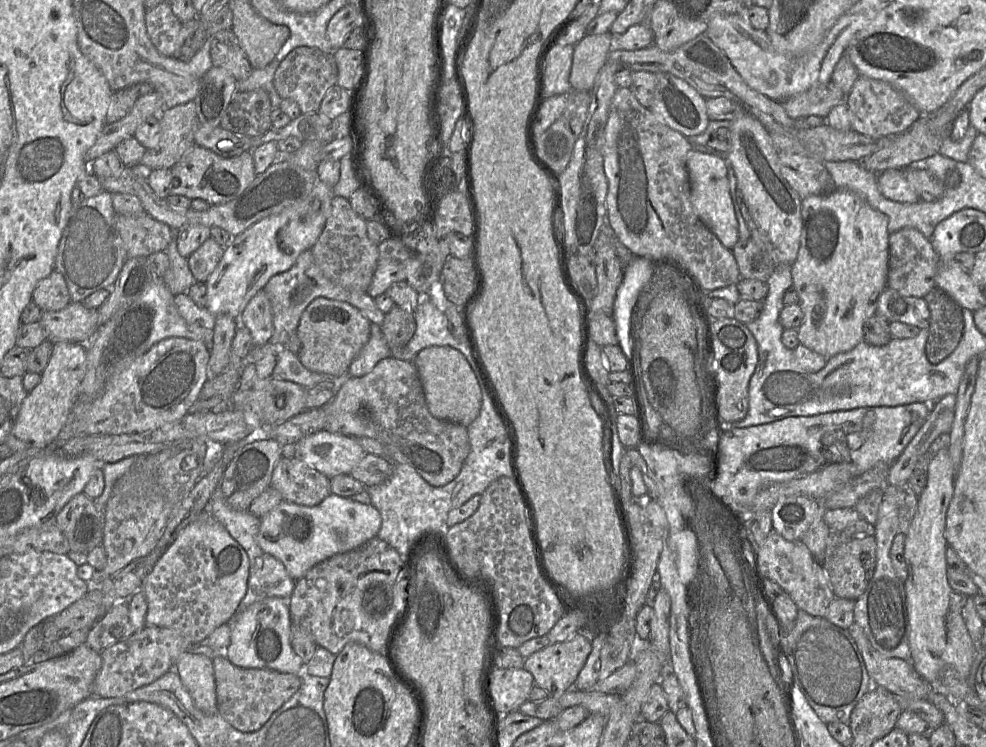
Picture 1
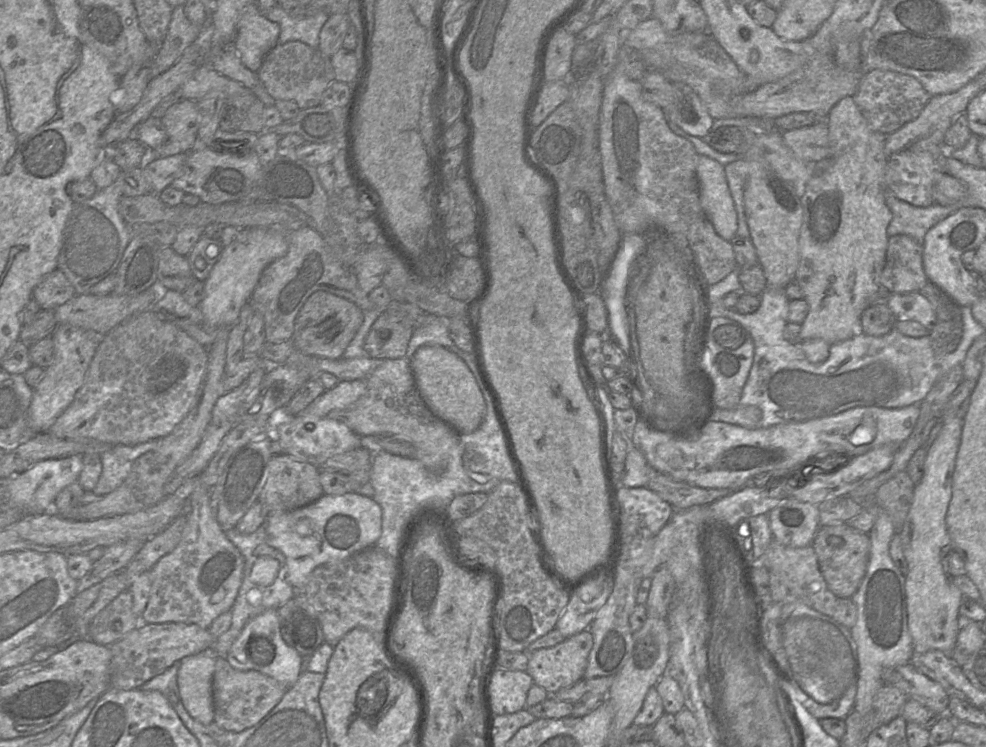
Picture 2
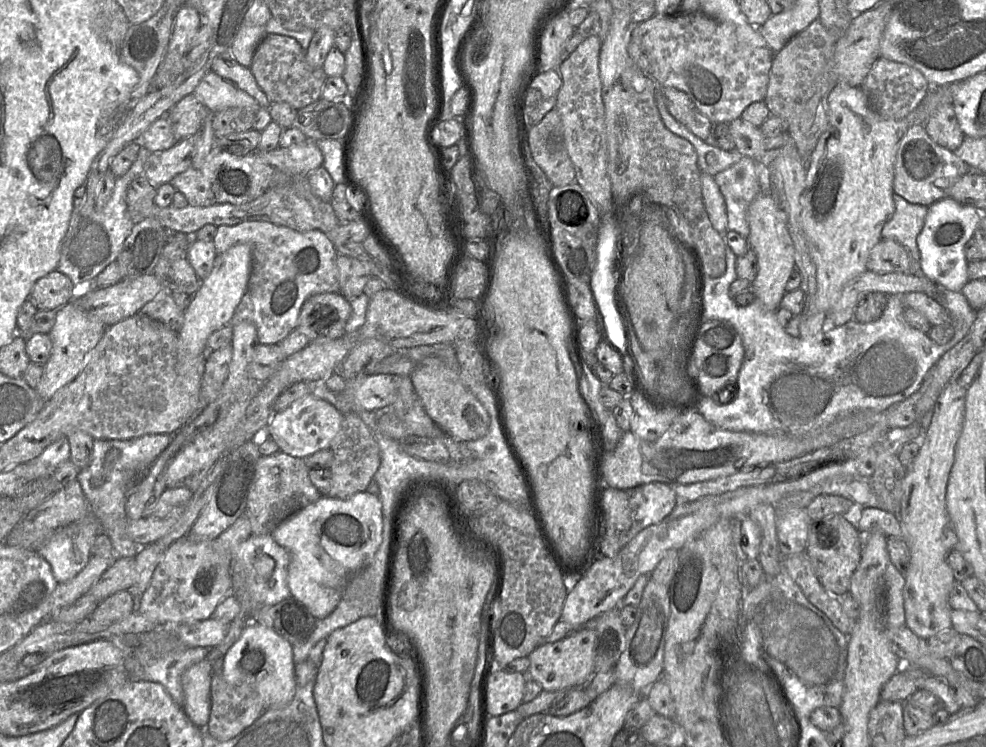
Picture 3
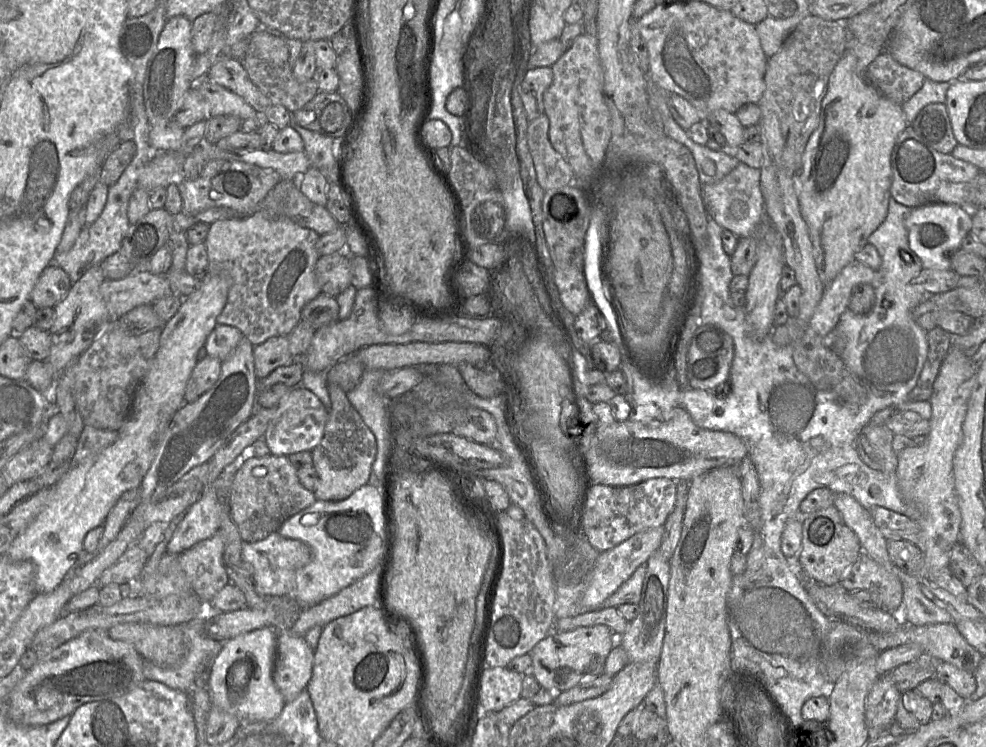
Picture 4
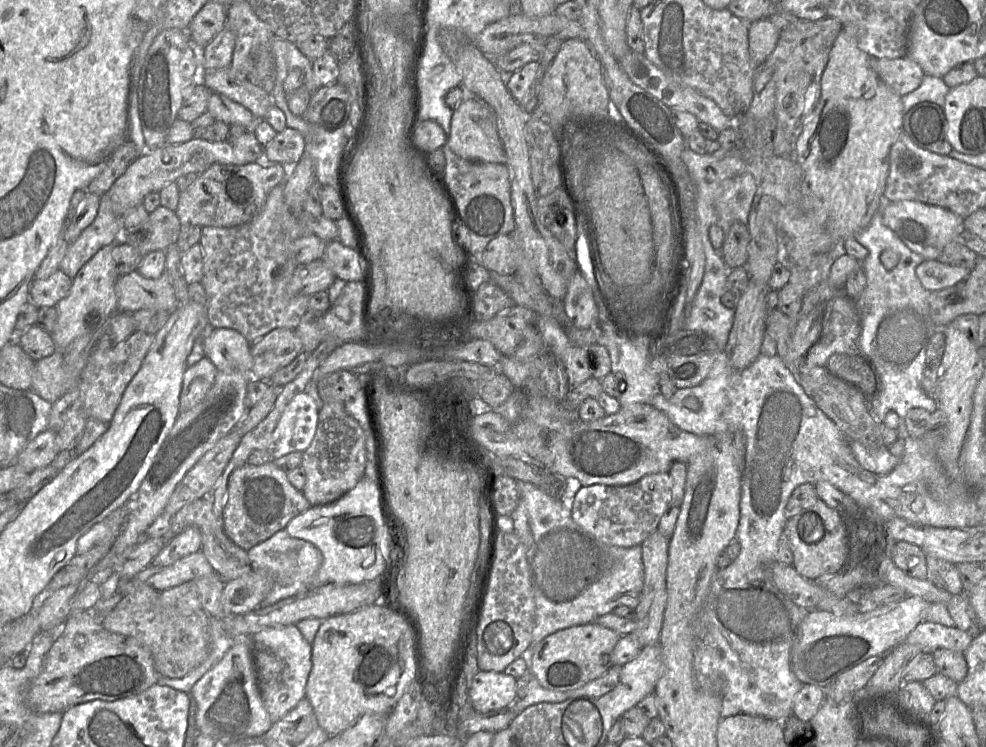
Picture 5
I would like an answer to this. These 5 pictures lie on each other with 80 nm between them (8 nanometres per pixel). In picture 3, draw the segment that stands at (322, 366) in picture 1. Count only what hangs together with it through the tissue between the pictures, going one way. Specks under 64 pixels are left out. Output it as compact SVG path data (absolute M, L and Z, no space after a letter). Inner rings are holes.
M340 293L315 294L302 305L297 329L303 332L310 342L318 338L337 339L345 334L351 311L349 300Z

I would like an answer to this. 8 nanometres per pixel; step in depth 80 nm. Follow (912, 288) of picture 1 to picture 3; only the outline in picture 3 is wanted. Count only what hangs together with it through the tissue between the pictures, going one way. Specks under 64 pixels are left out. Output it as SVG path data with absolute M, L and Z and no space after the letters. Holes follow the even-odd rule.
M882 239L871 250L867 269L878 274L886 273L917 273L917 263L907 249L892 239Z

